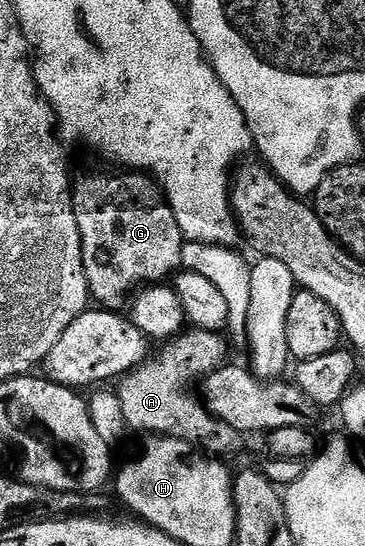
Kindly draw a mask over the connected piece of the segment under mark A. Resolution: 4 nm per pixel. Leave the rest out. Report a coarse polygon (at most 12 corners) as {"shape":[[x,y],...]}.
{"shape":[[188,328],[122,375],[126,428],[227,459],[244,434],[190,389],[228,360]]}

